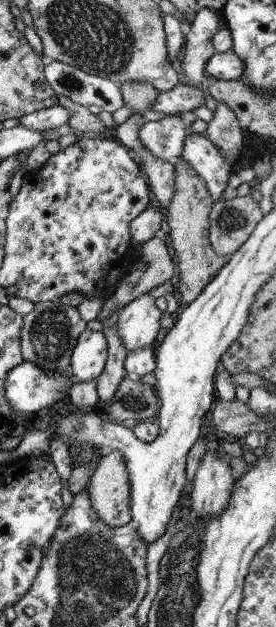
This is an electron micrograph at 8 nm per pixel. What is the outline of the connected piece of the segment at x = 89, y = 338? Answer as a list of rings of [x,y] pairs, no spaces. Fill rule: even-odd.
[[[84,329],[74,345],[69,374],[72,383],[95,380],[107,357],[107,342],[100,331]]]

